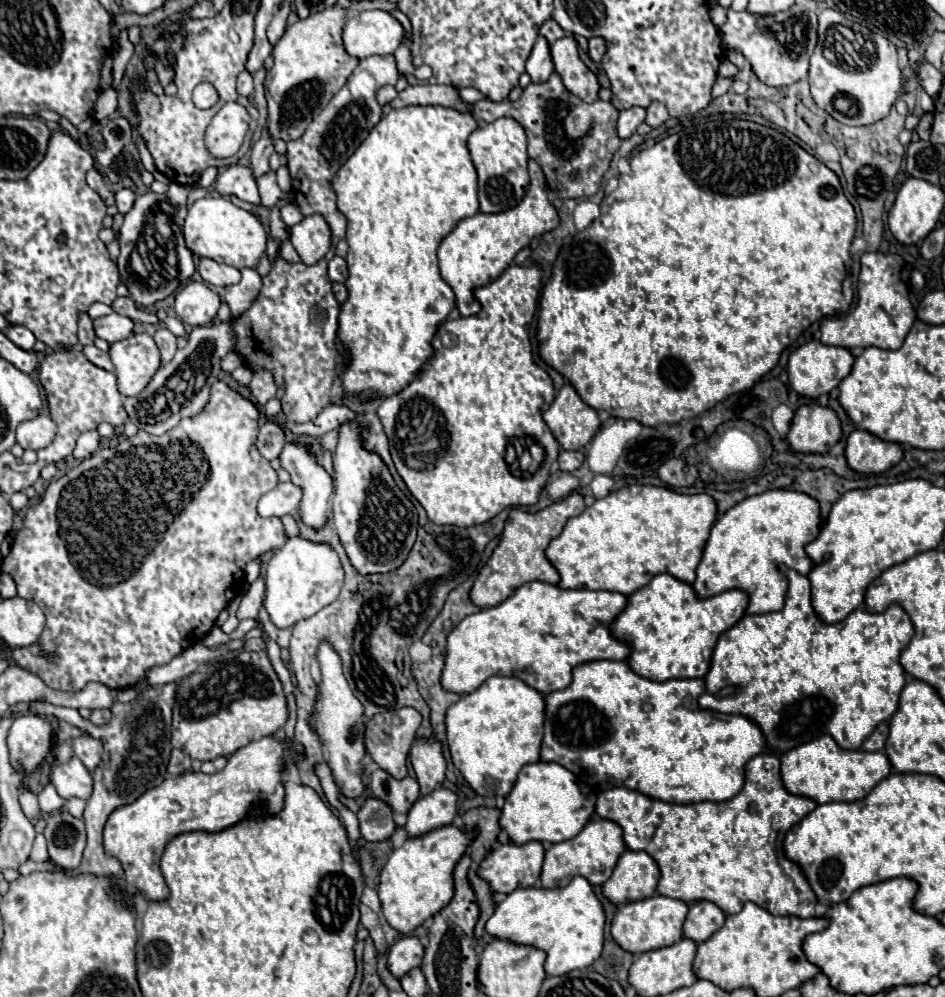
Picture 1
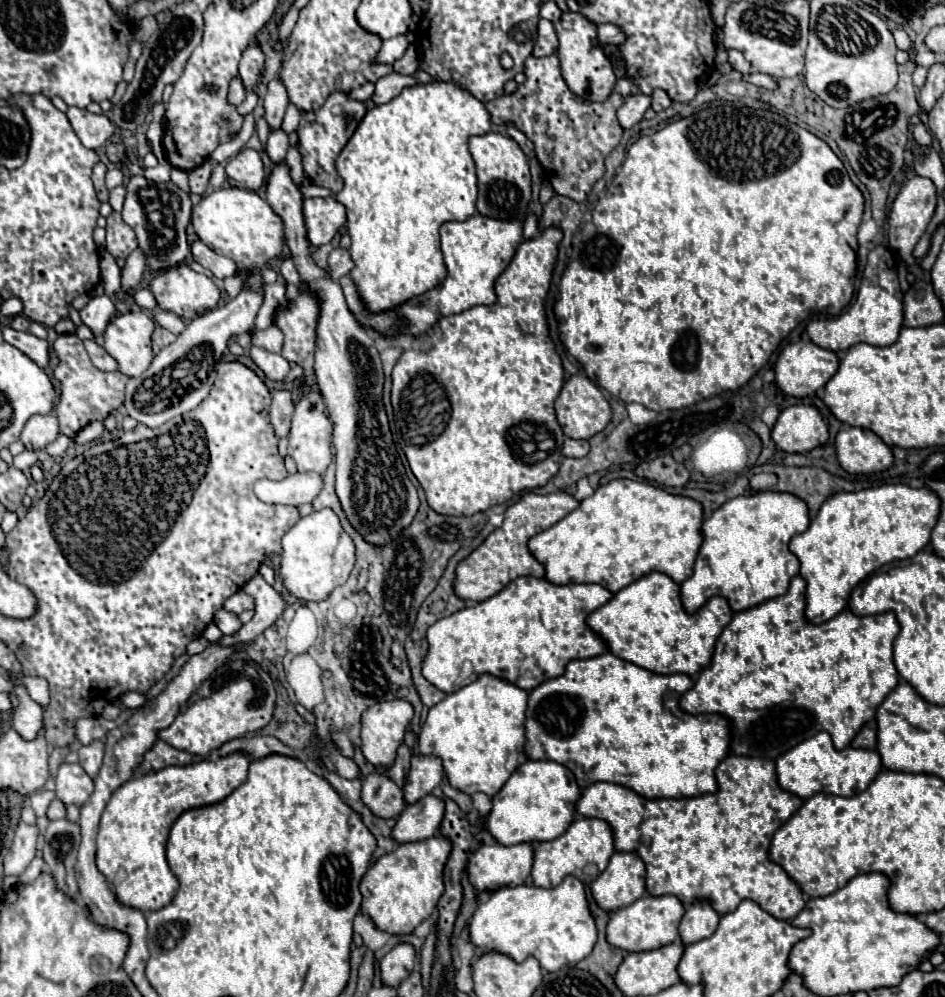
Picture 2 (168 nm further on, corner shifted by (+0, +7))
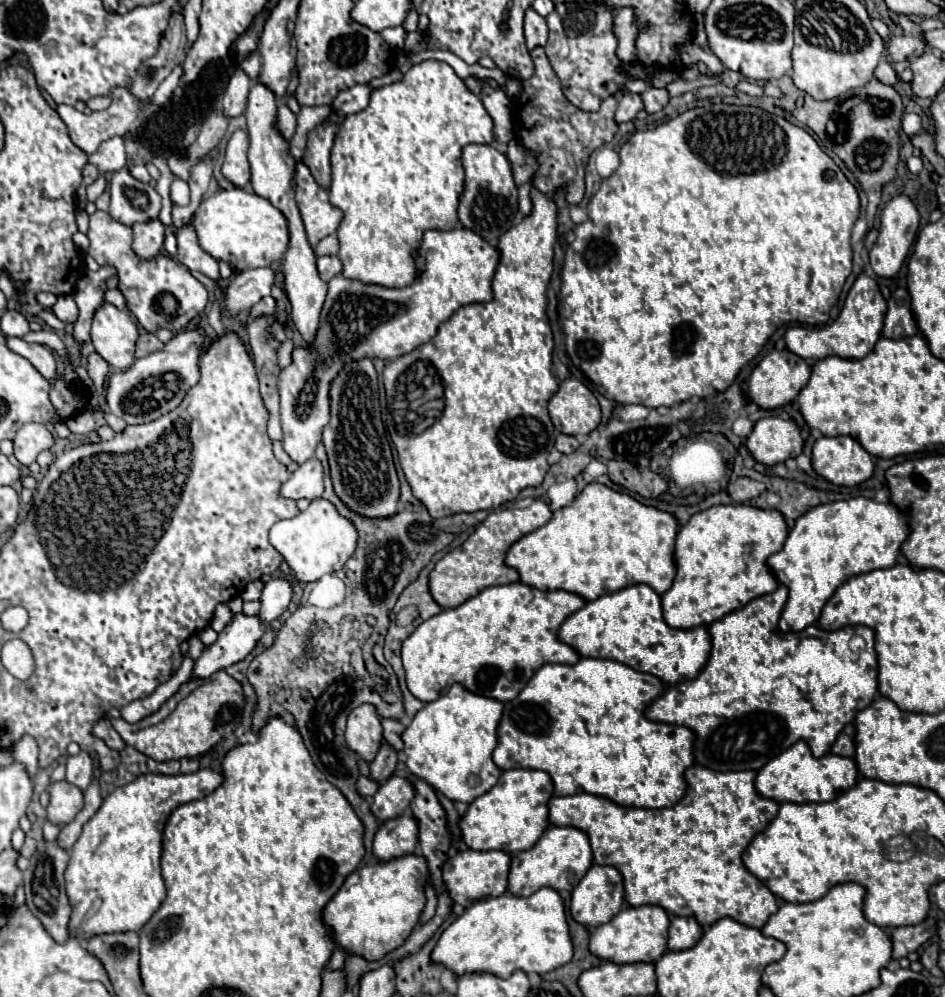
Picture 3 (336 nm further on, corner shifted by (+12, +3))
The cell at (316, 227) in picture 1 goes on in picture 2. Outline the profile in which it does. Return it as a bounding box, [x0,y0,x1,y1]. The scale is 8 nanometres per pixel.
[304,197,346,247]

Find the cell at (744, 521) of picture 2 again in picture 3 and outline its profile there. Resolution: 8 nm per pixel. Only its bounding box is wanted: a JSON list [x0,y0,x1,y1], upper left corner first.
[662,505,788,629]

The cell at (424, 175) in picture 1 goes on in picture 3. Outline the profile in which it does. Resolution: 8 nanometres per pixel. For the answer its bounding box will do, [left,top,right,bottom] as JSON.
[330,61,494,287]

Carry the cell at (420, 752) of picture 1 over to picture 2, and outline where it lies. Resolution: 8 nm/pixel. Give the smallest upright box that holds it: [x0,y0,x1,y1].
[402,755,444,803]

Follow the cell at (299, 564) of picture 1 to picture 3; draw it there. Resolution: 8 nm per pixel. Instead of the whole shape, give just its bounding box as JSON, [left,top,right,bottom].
[270,499,358,583]

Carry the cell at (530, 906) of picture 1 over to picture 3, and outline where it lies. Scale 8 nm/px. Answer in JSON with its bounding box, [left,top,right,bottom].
[432,887,572,977]

